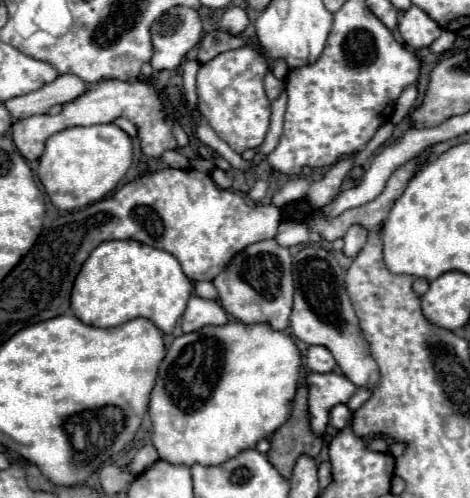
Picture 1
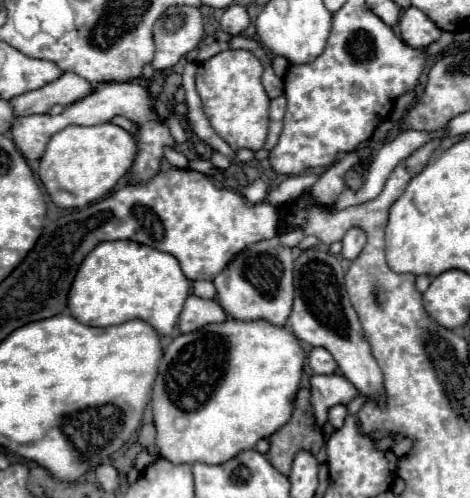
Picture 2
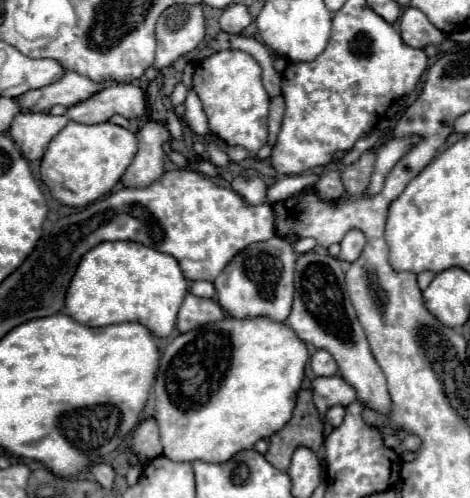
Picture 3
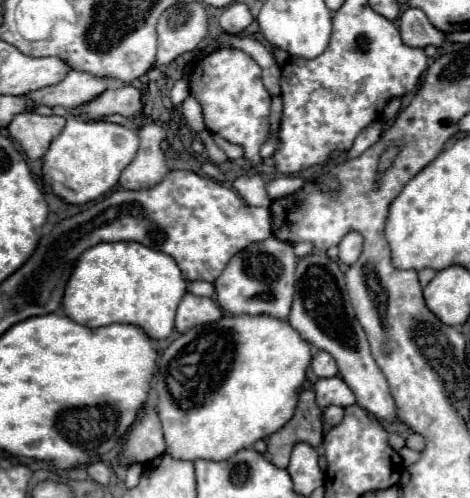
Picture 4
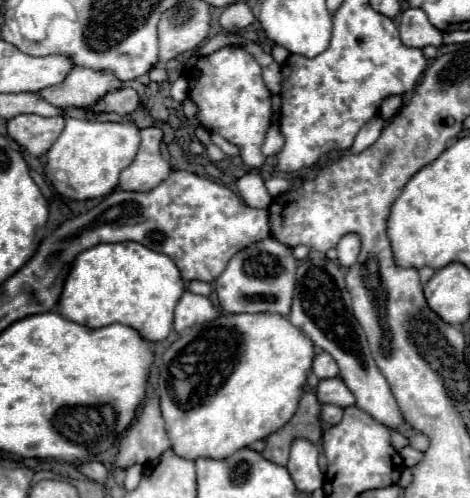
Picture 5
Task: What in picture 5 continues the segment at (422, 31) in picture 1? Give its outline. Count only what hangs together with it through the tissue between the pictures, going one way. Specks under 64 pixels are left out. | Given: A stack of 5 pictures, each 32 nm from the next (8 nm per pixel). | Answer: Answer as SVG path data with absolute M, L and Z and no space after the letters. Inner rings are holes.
M408 8L400 16L400 38L410 48L440 46L442 32L434 28L420 8Z

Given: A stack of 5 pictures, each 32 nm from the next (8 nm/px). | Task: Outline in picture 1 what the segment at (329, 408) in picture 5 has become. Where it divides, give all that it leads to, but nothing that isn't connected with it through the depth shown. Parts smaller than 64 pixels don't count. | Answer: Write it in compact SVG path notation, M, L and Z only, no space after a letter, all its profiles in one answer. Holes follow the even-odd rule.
M338 404L332 408L330 412L330 424L338 430L344 430L348 424L350 424L350 418L352 418L352 412L346 404Z

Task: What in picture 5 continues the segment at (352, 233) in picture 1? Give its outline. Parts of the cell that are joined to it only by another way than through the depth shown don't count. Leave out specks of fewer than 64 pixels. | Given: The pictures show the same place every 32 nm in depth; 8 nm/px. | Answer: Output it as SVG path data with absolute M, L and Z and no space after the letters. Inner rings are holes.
M346 234L336 250L338 250L338 262L342 266L352 266L356 260L358 260L358 254L360 254L360 248L362 248L362 242L360 242L360 236L358 234Z

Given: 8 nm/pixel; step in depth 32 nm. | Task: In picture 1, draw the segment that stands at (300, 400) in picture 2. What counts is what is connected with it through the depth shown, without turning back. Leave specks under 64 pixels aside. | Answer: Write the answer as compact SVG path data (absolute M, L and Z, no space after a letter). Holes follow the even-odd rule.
M300 386L296 390L294 402L292 402L292 416L288 418L290 422L282 424L270 438L272 448L268 450L268 460L272 466L284 476L292 476L292 468L296 460L306 454L306 456L318 456L322 448L322 438L316 438L310 432L310 422L308 422L308 388Z

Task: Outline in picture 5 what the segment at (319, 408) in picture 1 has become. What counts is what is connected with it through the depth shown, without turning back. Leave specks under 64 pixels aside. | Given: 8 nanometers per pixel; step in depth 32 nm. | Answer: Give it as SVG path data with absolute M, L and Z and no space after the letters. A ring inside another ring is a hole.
M338 376L320 380L316 386L316 396L318 396L320 404L336 404L340 408L354 404L352 392L348 390L348 386Z

